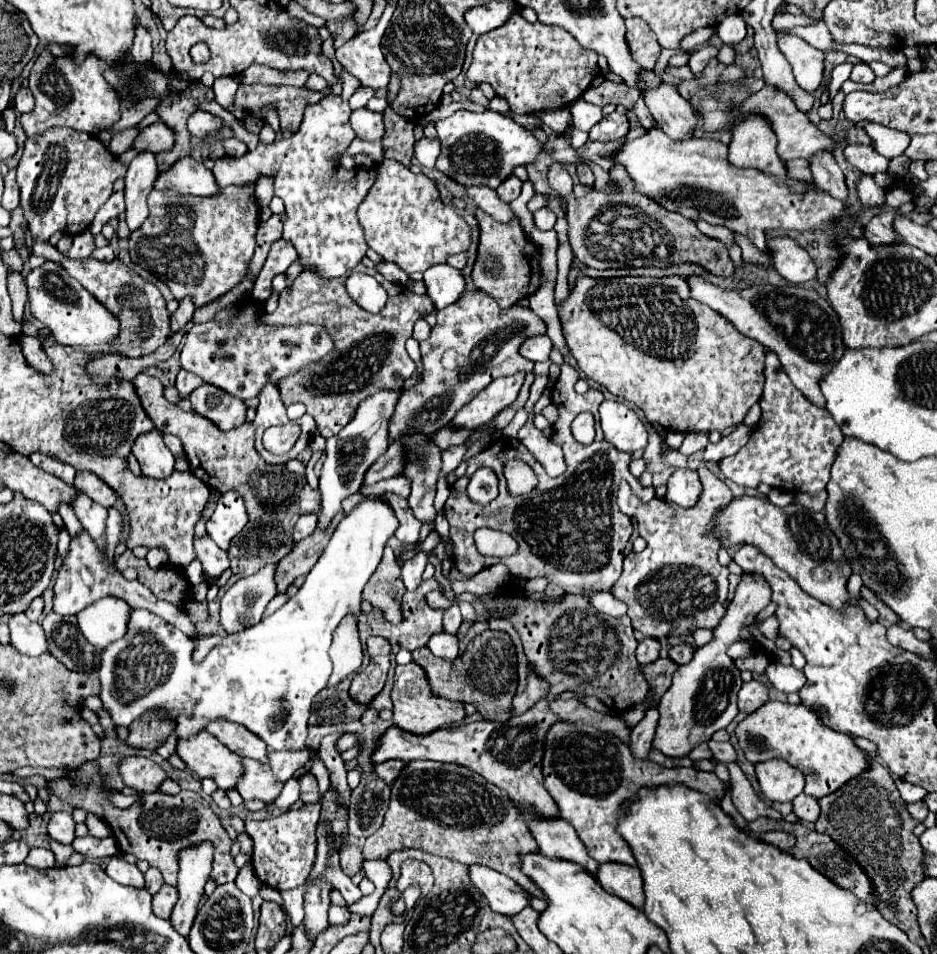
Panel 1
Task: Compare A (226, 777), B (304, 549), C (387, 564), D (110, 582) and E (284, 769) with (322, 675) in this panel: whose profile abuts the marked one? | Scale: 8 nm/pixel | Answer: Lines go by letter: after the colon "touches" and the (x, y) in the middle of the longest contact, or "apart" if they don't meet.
A: touches (191, 736)
B: touches (325, 545)
C: touches (373, 573)
D: touches (163, 618)
E: touches (293, 750)

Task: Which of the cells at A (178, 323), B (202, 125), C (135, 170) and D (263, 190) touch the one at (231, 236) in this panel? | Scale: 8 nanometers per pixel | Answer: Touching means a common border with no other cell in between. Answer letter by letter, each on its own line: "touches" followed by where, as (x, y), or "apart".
A: touches (190, 299)
B: apart
C: touches (148, 212)
D: touches (256, 196)

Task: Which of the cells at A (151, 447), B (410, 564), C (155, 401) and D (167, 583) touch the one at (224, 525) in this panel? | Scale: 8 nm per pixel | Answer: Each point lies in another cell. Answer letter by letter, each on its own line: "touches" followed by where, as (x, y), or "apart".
A: apart
B: apart
C: touches (242, 499)
D: apart

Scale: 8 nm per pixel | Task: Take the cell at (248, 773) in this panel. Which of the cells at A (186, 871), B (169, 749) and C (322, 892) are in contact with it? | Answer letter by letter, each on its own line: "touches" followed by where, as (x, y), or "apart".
A: apart
B: apart
C: apart

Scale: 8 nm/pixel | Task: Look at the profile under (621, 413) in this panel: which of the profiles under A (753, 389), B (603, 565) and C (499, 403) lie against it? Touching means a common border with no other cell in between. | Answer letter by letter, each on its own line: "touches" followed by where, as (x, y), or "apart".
A: touches (627, 403)
B: touches (603, 435)
C: apart

